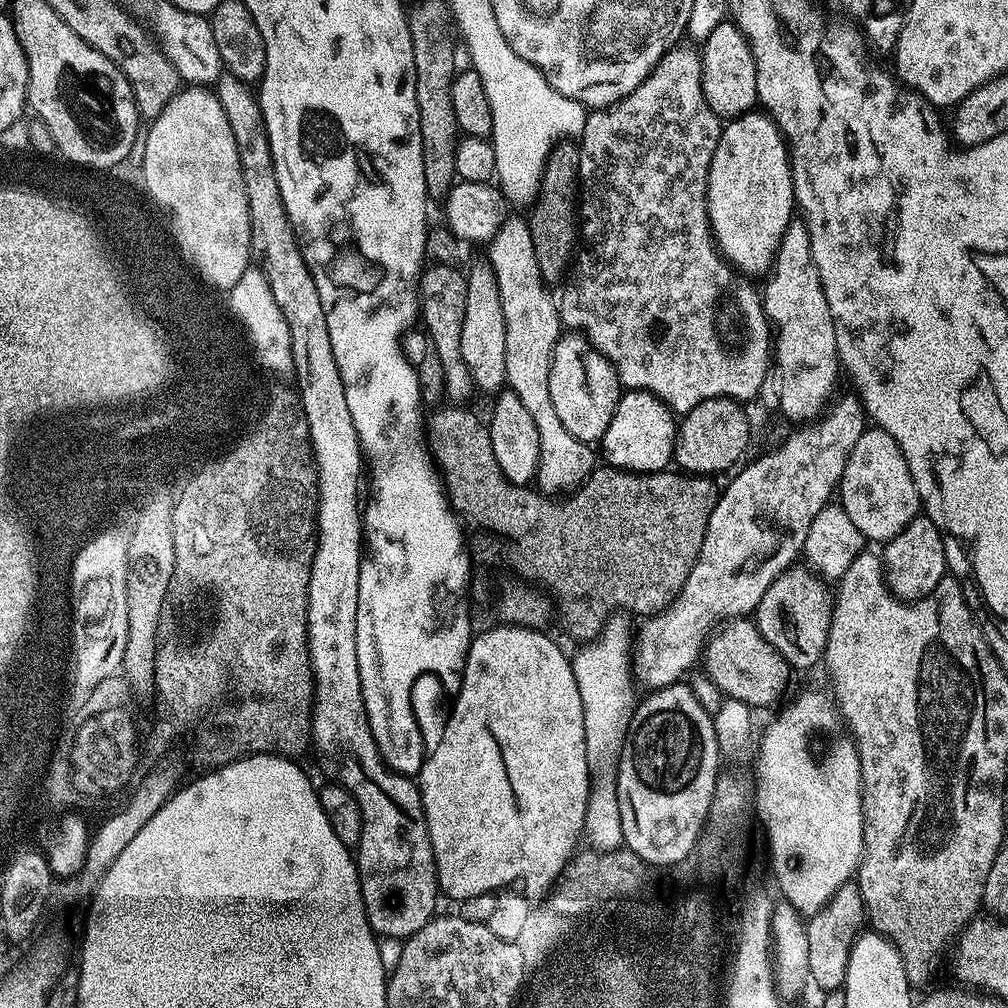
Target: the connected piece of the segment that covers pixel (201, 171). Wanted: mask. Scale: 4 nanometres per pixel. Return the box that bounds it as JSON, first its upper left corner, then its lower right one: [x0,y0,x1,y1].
[142,86,250,292]

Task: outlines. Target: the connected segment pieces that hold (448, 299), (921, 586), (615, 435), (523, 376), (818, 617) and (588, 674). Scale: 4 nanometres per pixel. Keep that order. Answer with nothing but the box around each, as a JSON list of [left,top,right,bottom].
[[418,264,474,405],[883,515,948,602],[598,390,678,472],[486,215,593,494],[754,566,834,669],[571,614,634,766]]

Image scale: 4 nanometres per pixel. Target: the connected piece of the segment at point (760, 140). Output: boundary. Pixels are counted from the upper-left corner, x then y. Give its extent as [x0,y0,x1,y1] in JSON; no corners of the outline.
[708,110,796,273]

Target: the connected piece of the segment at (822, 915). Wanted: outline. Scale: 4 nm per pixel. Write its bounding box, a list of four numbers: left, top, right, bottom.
[806,882,865,990]

